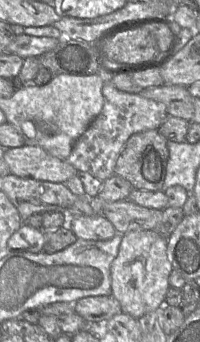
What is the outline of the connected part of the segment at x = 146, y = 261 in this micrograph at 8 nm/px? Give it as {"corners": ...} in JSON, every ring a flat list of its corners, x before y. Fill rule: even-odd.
{"corners":[[155,230,130,231,122,236,118,254,111,263,111,295,119,302,121,313,135,319,165,305,169,275,173,267,168,259,167,239]]}

